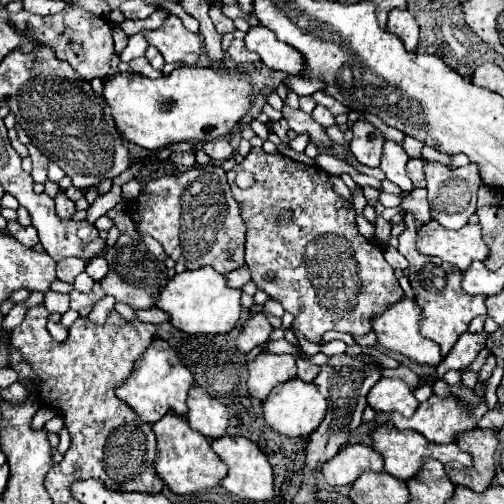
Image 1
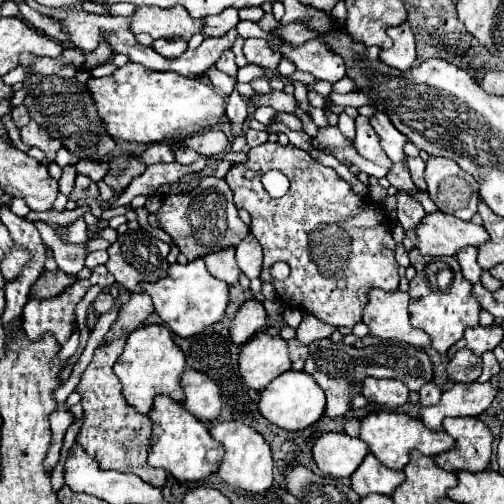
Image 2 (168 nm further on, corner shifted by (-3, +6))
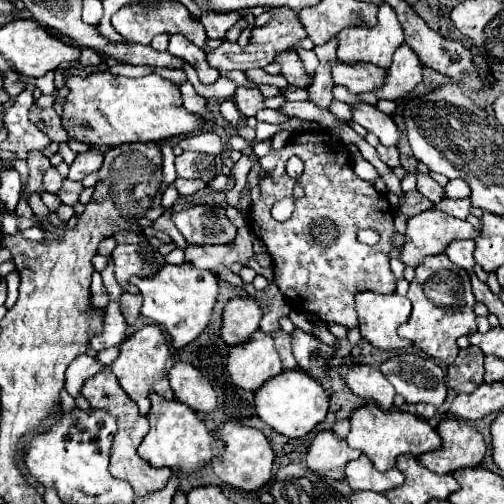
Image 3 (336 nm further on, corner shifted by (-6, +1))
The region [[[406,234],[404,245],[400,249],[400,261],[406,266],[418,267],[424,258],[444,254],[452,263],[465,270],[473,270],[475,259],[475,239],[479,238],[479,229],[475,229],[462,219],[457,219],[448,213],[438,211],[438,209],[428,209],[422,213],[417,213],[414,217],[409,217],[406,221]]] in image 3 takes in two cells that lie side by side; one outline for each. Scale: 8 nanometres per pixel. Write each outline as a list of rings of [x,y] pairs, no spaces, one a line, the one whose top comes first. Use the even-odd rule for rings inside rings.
[[[434,208],[422,213],[417,213],[414,217],[409,217],[406,221],[405,232],[406,241],[404,241],[402,249],[400,249],[398,258],[400,258],[400,261],[402,261],[404,265],[414,268],[418,267],[426,257],[443,254],[445,247],[447,247],[453,239],[475,240],[481,235],[479,229],[475,229],[468,221],[457,219],[452,215],[448,215],[448,213],[443,213]]]
[[[453,239],[445,247],[443,254],[458,267],[465,270],[473,270],[475,259],[475,240],[473,239]]]

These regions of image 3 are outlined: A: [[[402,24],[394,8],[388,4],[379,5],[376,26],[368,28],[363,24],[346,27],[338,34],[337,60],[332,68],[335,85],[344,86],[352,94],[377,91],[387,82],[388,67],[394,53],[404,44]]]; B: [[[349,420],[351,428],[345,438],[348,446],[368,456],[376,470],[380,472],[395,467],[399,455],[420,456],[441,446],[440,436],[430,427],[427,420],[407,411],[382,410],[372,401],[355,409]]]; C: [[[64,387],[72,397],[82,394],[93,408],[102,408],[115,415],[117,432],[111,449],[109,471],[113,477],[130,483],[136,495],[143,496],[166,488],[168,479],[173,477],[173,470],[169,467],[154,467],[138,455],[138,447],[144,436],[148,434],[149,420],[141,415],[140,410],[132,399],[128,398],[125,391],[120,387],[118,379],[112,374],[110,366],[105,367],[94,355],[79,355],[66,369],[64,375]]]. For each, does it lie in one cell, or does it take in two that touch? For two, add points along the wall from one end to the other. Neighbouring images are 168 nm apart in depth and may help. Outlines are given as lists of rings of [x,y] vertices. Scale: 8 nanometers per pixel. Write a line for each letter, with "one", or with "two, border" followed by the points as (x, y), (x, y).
A: two, border (337, 60), (351, 65), (356, 62), (369, 62), (387, 69)
B: one
C: two, border (105, 367), (96, 374), (89, 376), (81, 384), (81, 392)

